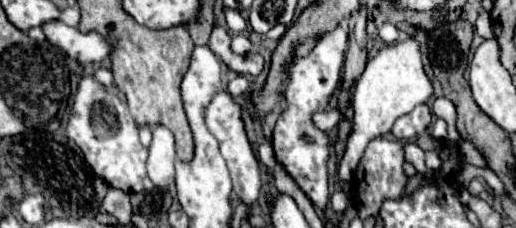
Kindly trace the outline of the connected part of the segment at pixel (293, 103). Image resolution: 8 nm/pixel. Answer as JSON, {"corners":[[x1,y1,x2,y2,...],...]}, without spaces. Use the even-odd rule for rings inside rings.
{"corners":[[339,24,335,30,325,32,311,52,303,58,293,58,285,68,287,86,283,92,285,110,275,122,273,128,273,150,275,160,285,168,285,172,297,182,297,186,307,194,307,198,321,210,325,210,329,202,329,184,327,184,327,160,329,160,329,134,319,130,313,124,313,114,323,112,339,88,341,68,345,62,347,50,347,24],[303,134,307,136,303,140]]}

